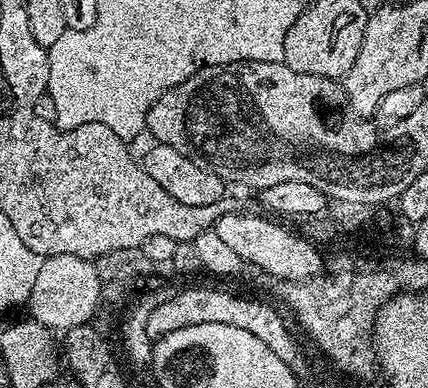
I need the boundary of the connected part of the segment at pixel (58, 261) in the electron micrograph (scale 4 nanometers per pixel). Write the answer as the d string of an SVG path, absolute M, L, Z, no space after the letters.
M57 254L43 260L41 274L37 274L37 282L31 291L29 301L30 319L36 324L44 324L49 330L68 330L82 328L85 325L91 307L101 302L99 296L105 288L104 281L99 278L99 271L95 269L91 260L86 260L73 254Z

